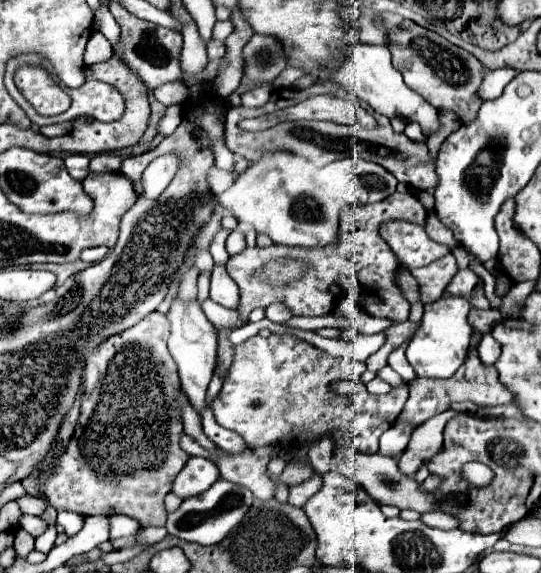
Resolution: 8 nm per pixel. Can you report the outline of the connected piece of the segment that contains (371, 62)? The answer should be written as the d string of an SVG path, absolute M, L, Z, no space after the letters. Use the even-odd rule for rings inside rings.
M352 43L346 47L346 51L348 51L346 63L340 69L336 69L336 73L334 73L336 83L340 83L346 91L354 93L360 101L366 101L376 113L386 115L388 119L402 117L404 123L416 121L416 123L420 123L422 133L428 137L438 133L440 121L438 121L436 109L432 109L432 105L428 105L428 101L424 101L424 97L420 97L414 89L410 89L404 83L402 75L392 67L390 51L386 47Z

